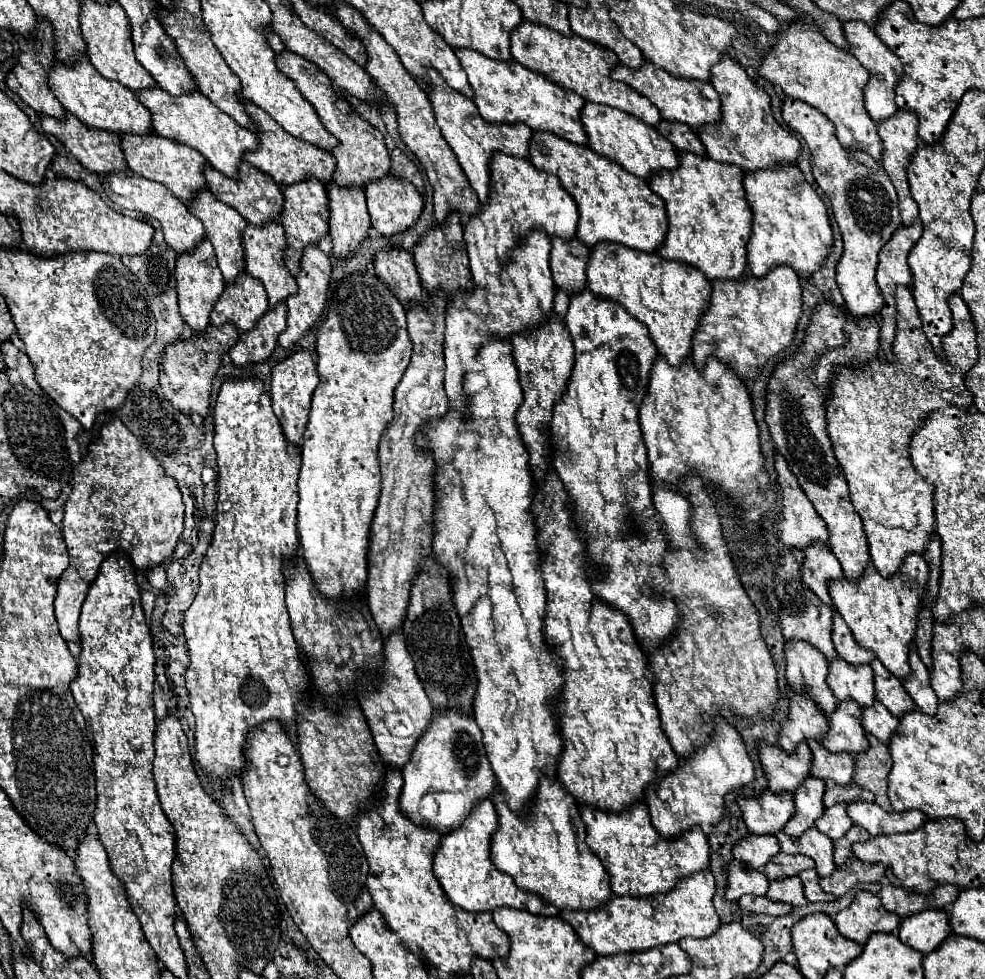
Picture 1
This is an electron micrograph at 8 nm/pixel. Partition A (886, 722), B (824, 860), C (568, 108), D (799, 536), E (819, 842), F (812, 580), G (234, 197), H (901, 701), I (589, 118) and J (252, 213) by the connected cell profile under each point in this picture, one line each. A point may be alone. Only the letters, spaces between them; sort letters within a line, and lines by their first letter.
A
B E
C
D
F
G J
H
I

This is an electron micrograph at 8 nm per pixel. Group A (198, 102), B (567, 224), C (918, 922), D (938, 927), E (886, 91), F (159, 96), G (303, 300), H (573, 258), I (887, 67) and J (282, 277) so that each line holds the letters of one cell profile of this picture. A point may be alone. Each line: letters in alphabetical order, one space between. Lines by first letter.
A F
B
C D
E I
G
H
J

